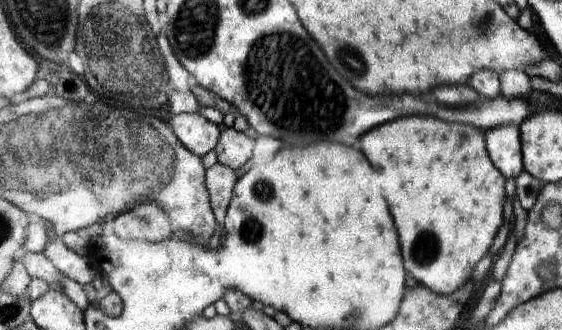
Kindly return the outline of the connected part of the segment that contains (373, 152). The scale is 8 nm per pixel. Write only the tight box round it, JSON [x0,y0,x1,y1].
[359,116,506,296]

